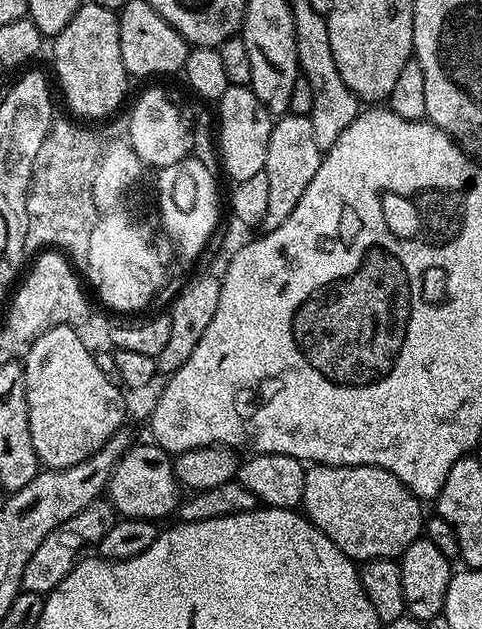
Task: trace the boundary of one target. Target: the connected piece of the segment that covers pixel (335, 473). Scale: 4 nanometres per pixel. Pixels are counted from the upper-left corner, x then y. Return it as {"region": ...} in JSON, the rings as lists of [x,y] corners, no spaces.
{"region":[[[313,464],[306,472],[306,487],[304,488],[304,499],[302,502],[302,512],[312,524],[316,525],[325,533],[326,536],[338,546],[347,557],[352,558],[357,563],[365,561],[373,561],[374,559],[382,559],[390,557],[399,558],[401,553],[406,551],[406,547],[410,547],[410,543],[414,543],[416,538],[421,536],[422,530],[426,525],[426,513],[423,513],[422,502],[412,492],[406,488],[397,477],[390,471],[379,469],[378,467],[370,467],[369,465],[317,465]]]}

